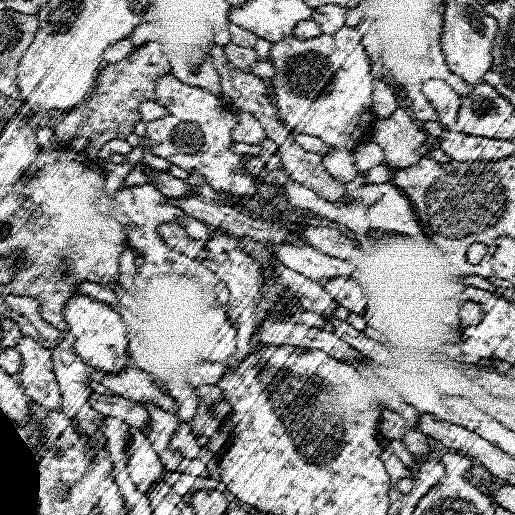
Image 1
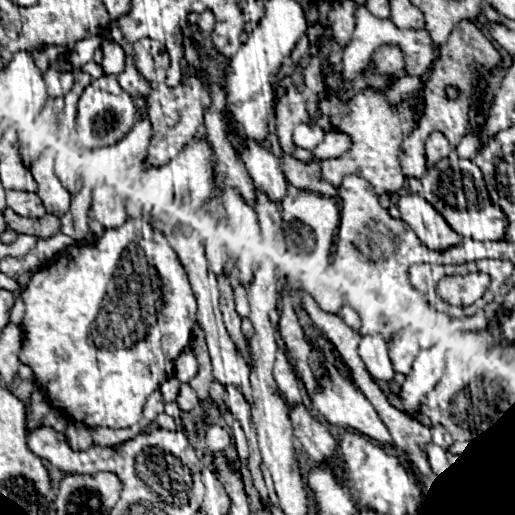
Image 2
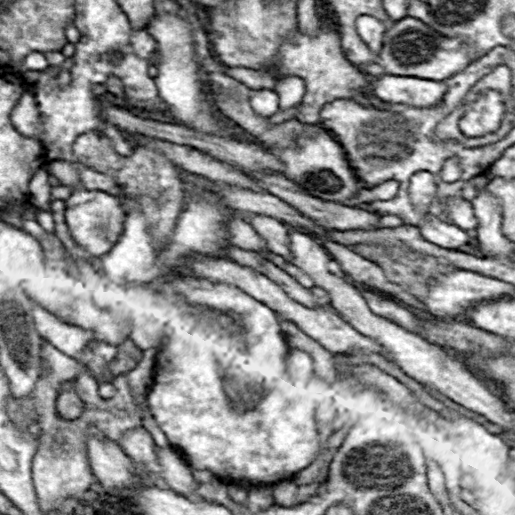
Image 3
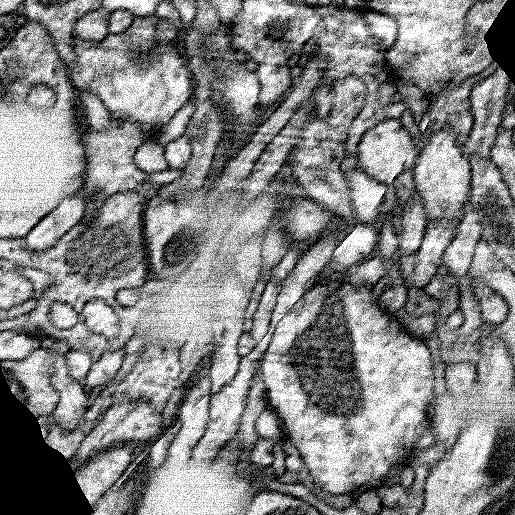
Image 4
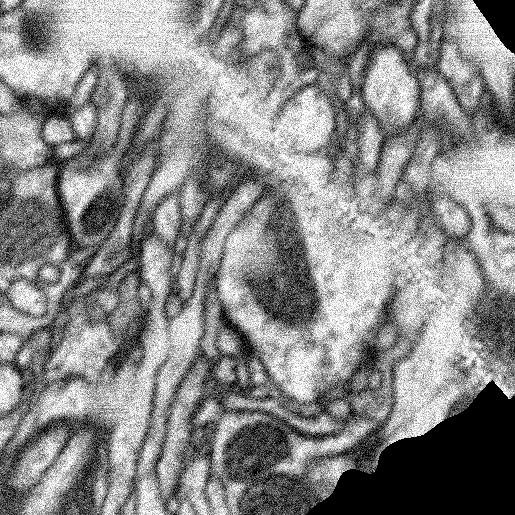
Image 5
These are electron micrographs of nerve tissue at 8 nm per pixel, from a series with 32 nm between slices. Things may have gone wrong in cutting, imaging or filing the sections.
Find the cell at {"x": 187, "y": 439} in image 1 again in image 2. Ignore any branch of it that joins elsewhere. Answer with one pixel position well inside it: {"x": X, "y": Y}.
{"x": 30, "y": 205}

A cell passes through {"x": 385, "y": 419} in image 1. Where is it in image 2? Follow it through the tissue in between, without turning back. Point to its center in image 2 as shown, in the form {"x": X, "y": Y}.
{"x": 186, "y": 364}

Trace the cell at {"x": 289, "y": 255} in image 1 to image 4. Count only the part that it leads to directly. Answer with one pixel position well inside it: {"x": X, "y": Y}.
{"x": 256, "y": 217}

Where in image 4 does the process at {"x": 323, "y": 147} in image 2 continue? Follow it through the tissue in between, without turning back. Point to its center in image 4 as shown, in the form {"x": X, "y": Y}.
{"x": 149, "y": 158}

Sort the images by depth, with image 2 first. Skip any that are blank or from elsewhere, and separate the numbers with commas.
2, 3, 4, 5, 1

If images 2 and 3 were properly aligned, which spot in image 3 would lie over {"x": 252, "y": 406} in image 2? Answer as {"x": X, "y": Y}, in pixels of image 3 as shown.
{"x": 378, "y": 349}

